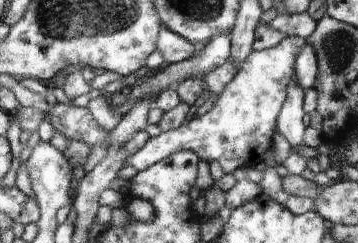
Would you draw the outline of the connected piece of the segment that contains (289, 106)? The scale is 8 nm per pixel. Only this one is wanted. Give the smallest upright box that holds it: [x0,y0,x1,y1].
[278,74,306,148]

